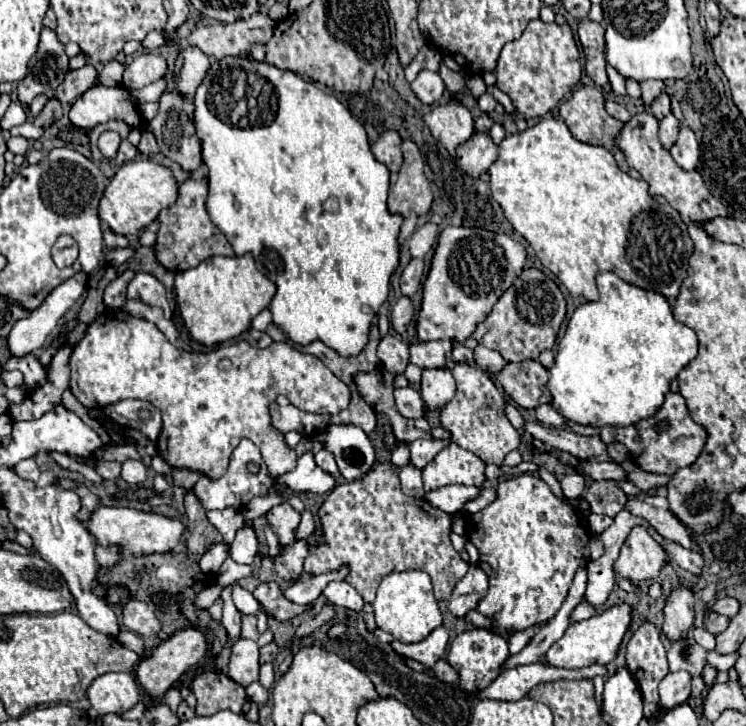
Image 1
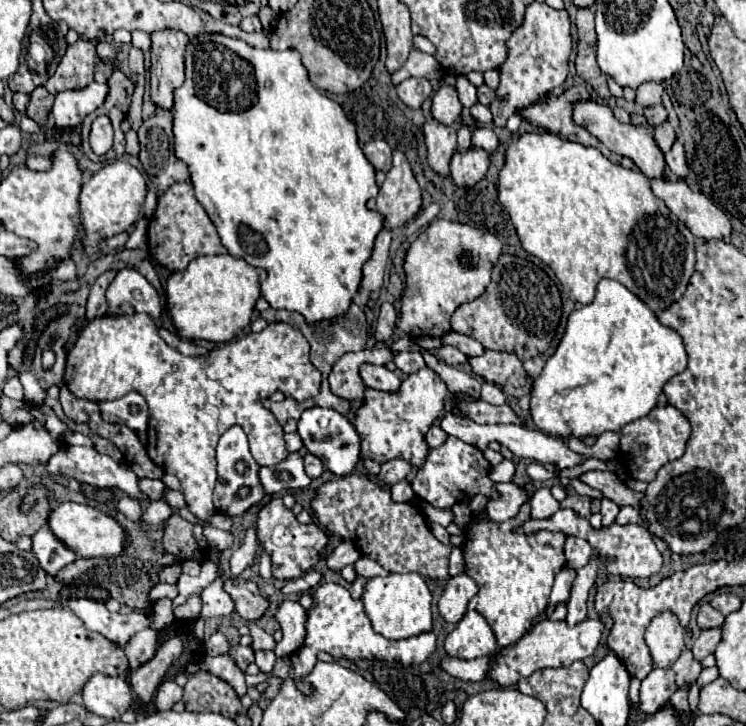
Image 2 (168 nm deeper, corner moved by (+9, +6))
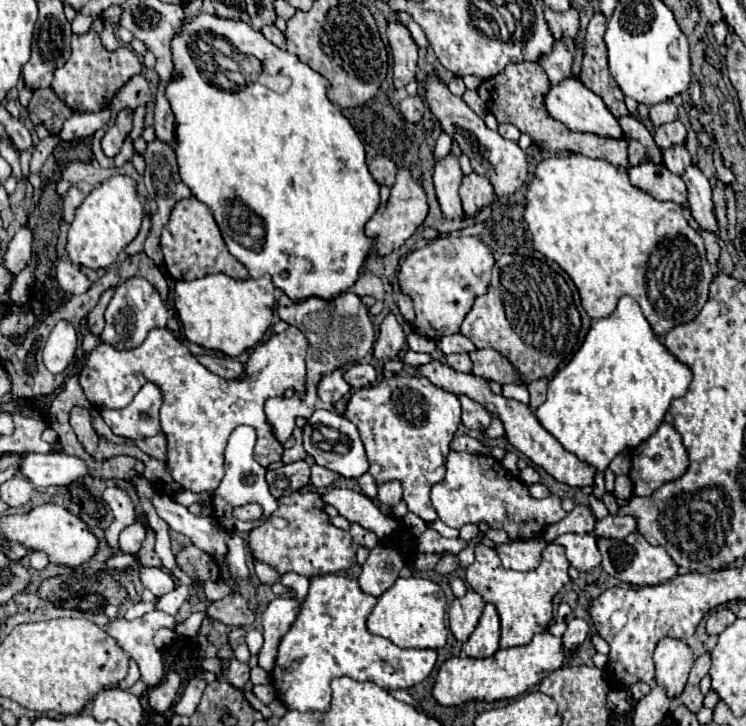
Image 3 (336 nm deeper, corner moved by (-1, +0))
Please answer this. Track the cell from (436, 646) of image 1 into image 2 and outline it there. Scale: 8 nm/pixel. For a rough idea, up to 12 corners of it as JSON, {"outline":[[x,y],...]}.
{"outline":[[338,584],[312,592],[304,646],[292,654],[292,678],[318,652],[422,664],[436,634],[388,640],[374,632],[362,600]]}

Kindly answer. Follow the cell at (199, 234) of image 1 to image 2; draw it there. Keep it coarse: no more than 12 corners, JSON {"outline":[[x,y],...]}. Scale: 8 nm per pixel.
{"outline":[[190,182],[158,198],[148,248],[170,272],[226,252]]}

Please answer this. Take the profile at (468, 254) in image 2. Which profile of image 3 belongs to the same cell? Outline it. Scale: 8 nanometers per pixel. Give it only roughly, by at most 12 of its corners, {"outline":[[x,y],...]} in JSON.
{"outline":[[476,236],[410,252],[398,284],[414,332],[456,334],[488,290],[494,256]]}

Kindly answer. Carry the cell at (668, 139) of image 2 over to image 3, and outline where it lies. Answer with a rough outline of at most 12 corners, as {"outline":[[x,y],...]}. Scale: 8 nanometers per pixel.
{"outline":[[686,146],[664,150],[664,166],[682,176],[690,166]]}

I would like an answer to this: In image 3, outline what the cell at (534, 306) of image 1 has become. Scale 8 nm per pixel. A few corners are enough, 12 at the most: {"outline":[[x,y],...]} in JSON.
{"outline":[[502,254],[460,332],[528,386],[572,358],[572,290]]}

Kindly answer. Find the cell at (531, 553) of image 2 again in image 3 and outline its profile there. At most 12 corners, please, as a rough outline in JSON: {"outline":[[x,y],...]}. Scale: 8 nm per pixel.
{"outline":[[476,546],[466,582],[500,614],[500,648],[546,632],[552,596],[570,582],[564,546],[532,572]]}

